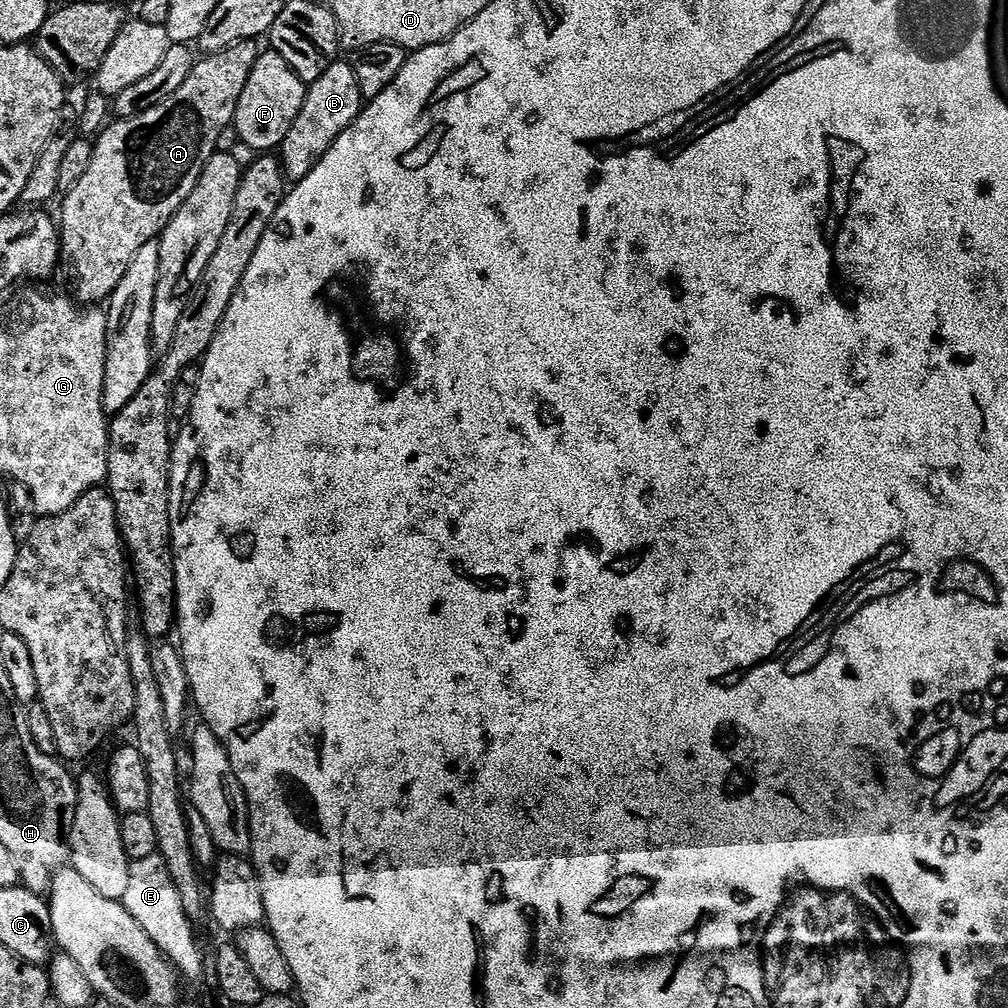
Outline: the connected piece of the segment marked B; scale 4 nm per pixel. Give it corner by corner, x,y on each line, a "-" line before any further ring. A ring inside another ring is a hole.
344,58
337,59
312,84
307,85
304,93
304,105
282,145
282,163
284,175
295,182
306,178
311,170
328,151
330,146
351,126
366,107
366,97
358,86
355,67
347,64

